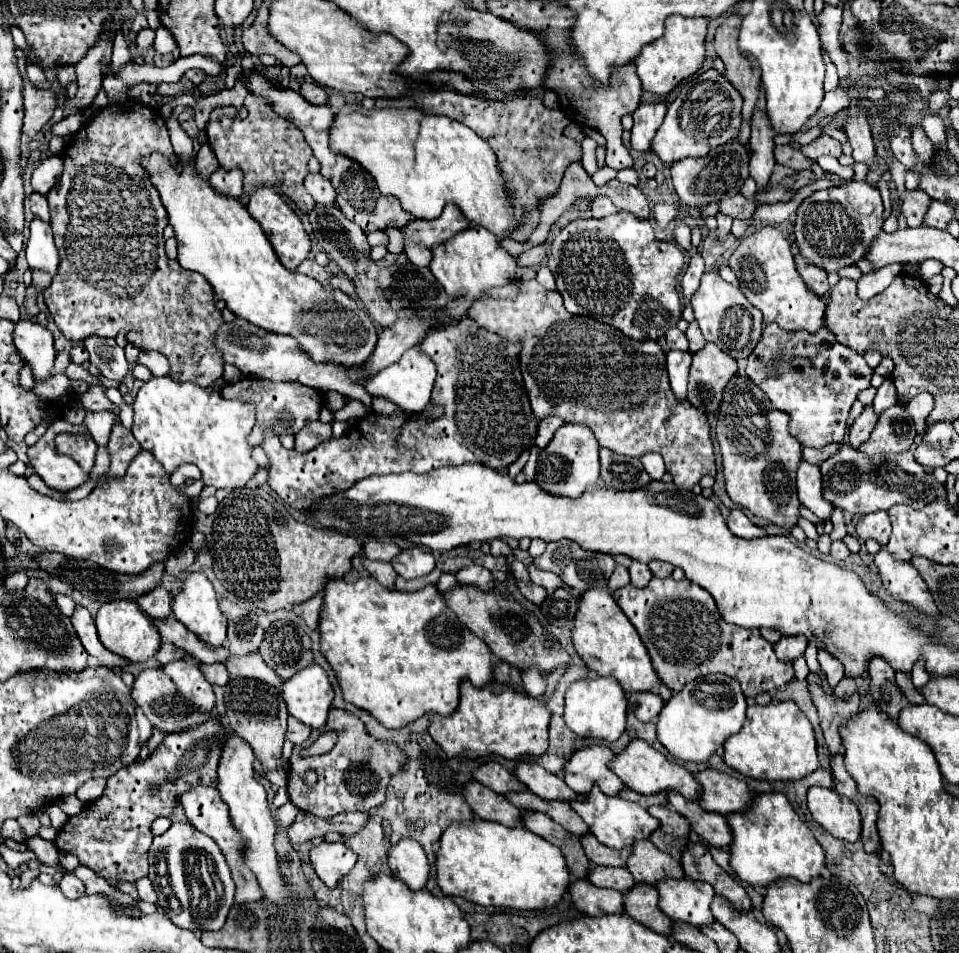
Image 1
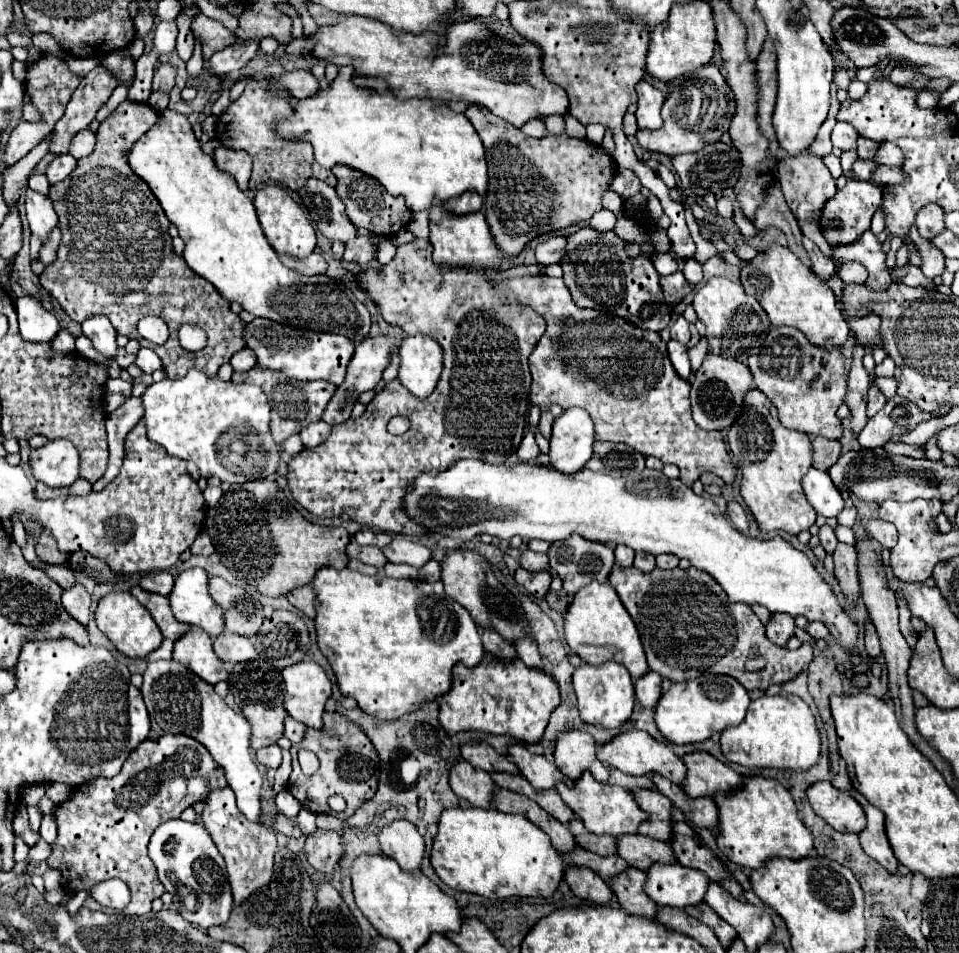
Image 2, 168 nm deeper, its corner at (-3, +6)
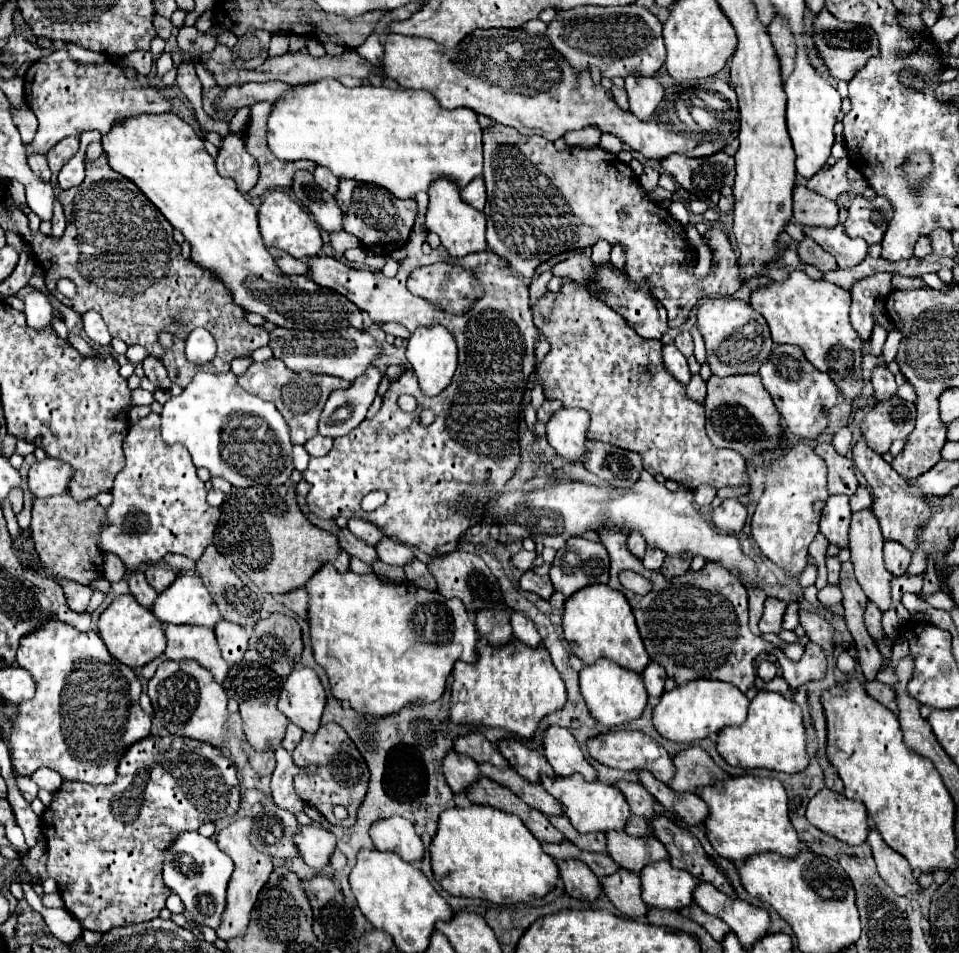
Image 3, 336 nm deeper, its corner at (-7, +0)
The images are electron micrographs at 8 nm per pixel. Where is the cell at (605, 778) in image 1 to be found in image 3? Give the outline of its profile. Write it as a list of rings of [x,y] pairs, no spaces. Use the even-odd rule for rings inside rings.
[[[549,726],[543,732],[543,750],[545,750],[545,758],[553,766],[555,774],[571,776],[577,772],[589,782],[597,780],[597,772],[583,758],[579,744],[573,740],[573,734],[567,728]]]

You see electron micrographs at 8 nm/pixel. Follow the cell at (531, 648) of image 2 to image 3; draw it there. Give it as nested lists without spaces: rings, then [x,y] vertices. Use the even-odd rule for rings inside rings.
[[[513,612],[511,616],[511,626],[513,626],[513,634],[515,638],[519,638],[521,642],[525,642],[531,648],[537,648],[541,644],[541,636],[535,628],[535,624],[531,620],[527,620],[525,614],[521,612]]]

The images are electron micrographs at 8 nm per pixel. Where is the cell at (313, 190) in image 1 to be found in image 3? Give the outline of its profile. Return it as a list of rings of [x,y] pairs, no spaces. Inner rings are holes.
[[[317,166],[315,172],[313,172],[313,176],[315,176],[317,184],[319,184],[321,188],[325,188],[329,194],[335,194],[335,192],[337,192],[337,188],[339,188],[339,178],[335,178],[335,176],[329,172],[329,168]]]

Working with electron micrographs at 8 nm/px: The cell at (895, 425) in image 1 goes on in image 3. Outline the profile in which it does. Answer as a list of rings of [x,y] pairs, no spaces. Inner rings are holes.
[[[893,396],[889,400],[885,400],[885,404],[875,404],[873,410],[869,410],[861,422],[861,434],[867,442],[869,448],[873,448],[877,454],[885,454],[889,452],[889,446],[893,440],[897,438],[907,438],[913,428],[915,428],[915,404],[913,402],[905,402],[899,396]]]

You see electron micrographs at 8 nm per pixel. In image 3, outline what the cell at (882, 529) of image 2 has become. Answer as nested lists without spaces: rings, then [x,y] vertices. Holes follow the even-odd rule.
[[[885,542],[885,568],[893,576],[903,576],[909,568],[911,554],[899,542]]]

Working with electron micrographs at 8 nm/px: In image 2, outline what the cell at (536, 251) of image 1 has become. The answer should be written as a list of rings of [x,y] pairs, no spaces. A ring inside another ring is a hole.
[[[553,236],[553,238],[545,240],[545,242],[543,242],[543,244],[539,244],[539,246],[537,246],[537,250],[535,250],[537,262],[539,262],[539,264],[543,264],[543,266],[561,262],[563,248],[565,248],[565,238],[563,238],[563,236]]]

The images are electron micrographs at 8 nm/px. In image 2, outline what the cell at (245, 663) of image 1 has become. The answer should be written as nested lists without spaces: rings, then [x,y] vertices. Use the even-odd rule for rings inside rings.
[[[231,632],[219,634],[213,640],[213,648],[215,648],[215,654],[227,664],[239,664],[239,662],[249,662],[257,658],[253,640],[239,634],[231,634]]]

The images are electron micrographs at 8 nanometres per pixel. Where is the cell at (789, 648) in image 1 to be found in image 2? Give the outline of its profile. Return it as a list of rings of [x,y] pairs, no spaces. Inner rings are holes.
[[[775,614],[765,628],[767,628],[767,638],[769,638],[773,644],[785,648],[787,642],[789,642],[789,638],[795,634],[795,628],[797,628],[797,626],[795,626],[795,620],[793,620],[791,616]]]

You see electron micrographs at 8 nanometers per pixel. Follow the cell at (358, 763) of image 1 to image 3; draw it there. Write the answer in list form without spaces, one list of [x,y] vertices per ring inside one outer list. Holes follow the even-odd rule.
[[[323,724],[315,734],[303,734],[301,742],[297,744],[297,748],[293,750],[293,762],[303,770],[305,766],[315,764],[317,772],[307,774],[307,772],[299,772],[295,776],[295,792],[303,802],[313,804],[331,824],[337,826],[353,826],[355,824],[355,816],[357,816],[357,808],[363,802],[365,794],[367,794],[367,784],[369,784],[369,768],[365,766],[363,756],[359,754],[359,750],[355,748],[355,744],[349,740],[347,732],[335,724]],[[335,806],[343,806],[347,810],[347,820],[337,820],[333,814]]]

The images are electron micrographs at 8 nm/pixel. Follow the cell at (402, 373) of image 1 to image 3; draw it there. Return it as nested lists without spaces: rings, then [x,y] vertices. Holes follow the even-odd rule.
[[[445,326],[417,328],[407,344],[407,360],[419,378],[419,386],[427,396],[437,396],[453,378],[457,368],[457,342]]]

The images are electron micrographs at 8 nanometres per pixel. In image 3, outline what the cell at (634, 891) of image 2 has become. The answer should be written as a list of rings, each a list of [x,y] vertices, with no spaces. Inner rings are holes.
[[[619,868],[613,876],[601,880],[601,888],[623,916],[633,920],[645,918],[647,906],[641,900],[641,880],[637,874]]]

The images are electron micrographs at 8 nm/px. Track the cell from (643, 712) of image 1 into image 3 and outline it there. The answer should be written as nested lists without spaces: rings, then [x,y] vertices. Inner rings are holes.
[[[649,662],[647,668],[641,672],[641,676],[643,676],[649,696],[659,698],[663,694],[663,686],[665,686],[665,678],[667,678],[665,668],[661,668],[661,664],[657,664],[657,662]]]

